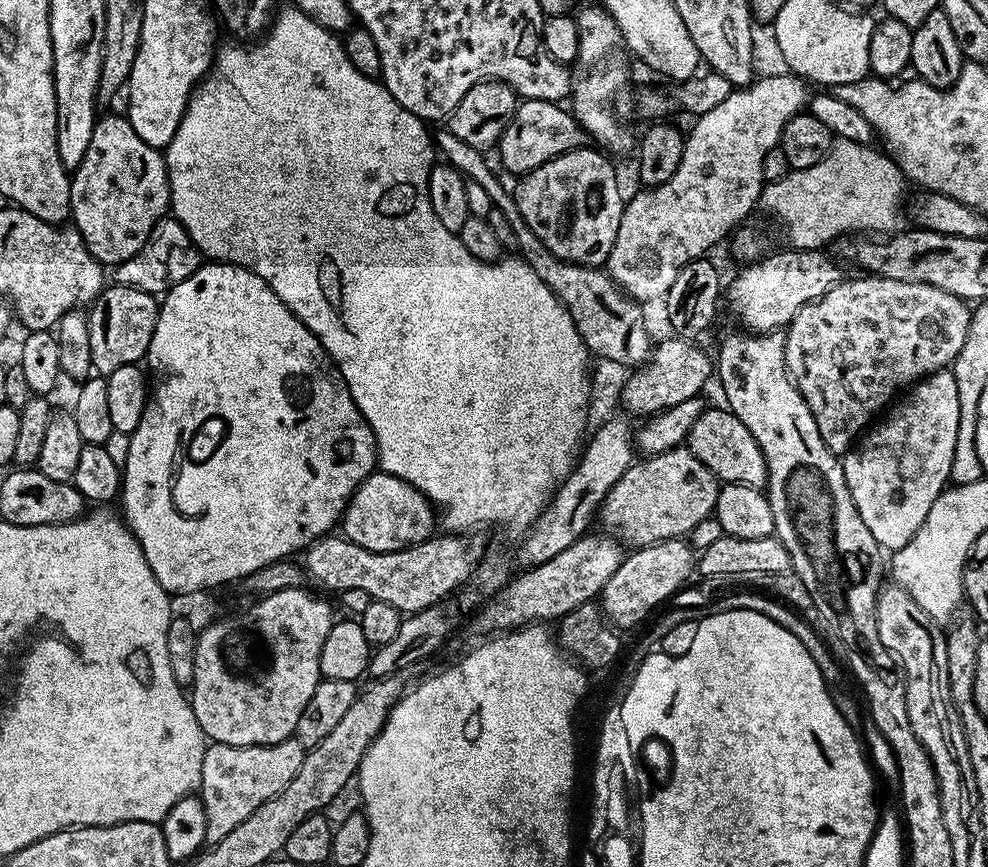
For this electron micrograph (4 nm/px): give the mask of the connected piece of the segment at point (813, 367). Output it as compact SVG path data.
M871 274L857 277L857 280L841 279L822 299L802 306L788 325L784 338L788 375L796 383L802 398L806 398L814 414L814 422L818 422L822 442L826 442L830 451L837 454L853 447L861 433L905 389L926 376L945 371L956 361L962 342L966 342L966 330L970 330L972 317L969 301L946 290L938 290L938 286L898 282L894 278Z

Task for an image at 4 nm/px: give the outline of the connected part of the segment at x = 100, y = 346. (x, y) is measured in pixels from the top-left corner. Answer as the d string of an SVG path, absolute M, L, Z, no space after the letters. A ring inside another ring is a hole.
M113 283L101 291L91 308L87 318L93 369L97 373L107 374L118 370L118 366L140 364L148 355L150 338L158 322L160 306L157 297L130 285Z

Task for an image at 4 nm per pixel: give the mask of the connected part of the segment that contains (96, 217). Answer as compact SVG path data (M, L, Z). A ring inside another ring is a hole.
M101 115L97 119L90 146L86 146L86 158L82 158L70 179L71 223L76 223L74 228L85 250L101 266L117 266L134 258L150 238L156 224L169 215L172 191L168 185L168 165L164 163L164 152L154 146L146 146L146 142L134 134L134 126L130 126L127 115Z

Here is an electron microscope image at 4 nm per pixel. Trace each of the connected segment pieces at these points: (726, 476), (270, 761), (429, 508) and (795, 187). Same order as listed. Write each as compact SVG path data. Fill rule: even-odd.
M708 406L694 422L688 432L686 447L724 484L745 484L763 489L768 483L768 467L758 442L754 442L754 434L750 434L727 407L719 407Z
M294 738L270 746L226 746L209 743L202 758L202 778L198 795L206 810L206 841L216 844L234 826L242 826L262 802L286 790L290 778L298 774L306 749Z
M377 470L371 472L354 490L344 508L342 528L343 524L345 540L366 546L366 550L393 552L406 550L433 536L438 528L438 512L432 501L426 499L410 482Z
M836 140L826 158L818 162L818 166L790 170L780 180L765 183L760 194L760 204L788 231L788 236L792 239L791 247L820 250L850 232L895 233L901 227L900 207L904 204L904 187L906 187L904 173L893 162L892 157L879 147L849 140Z

